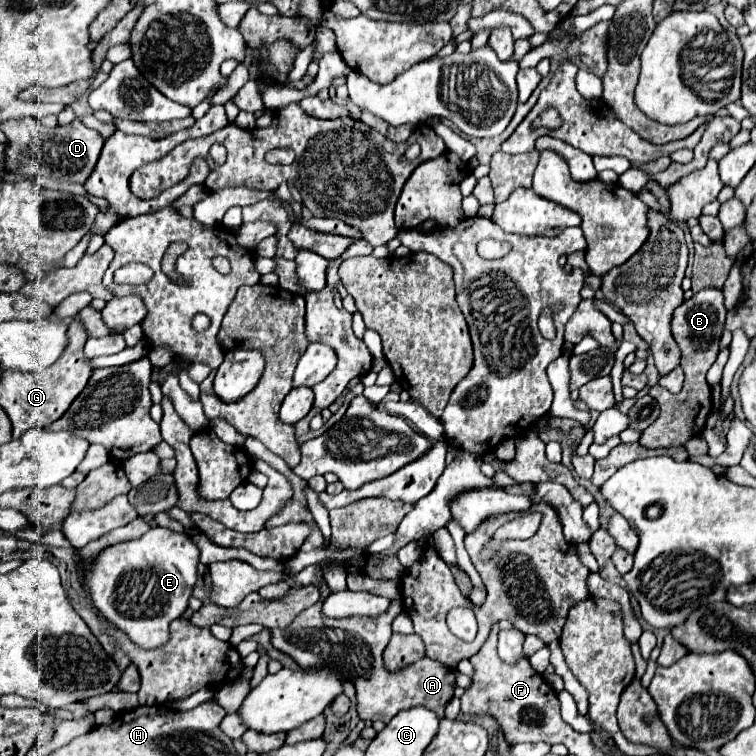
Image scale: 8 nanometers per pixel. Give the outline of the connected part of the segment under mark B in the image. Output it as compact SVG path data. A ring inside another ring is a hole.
M716 288L700 290L698 294L694 294L690 300L686 300L684 304L680 304L674 310L674 316L671 319L671 332L681 349L680 366L686 374L686 380L684 380L684 386L678 394L672 394L662 386L652 386L648 390L648 394L652 398L656 398L660 404L660 416L652 426L648 426L642 432L642 438L638 442L644 448L684 446L684 442L690 440L692 436L696 436L700 430L696 422L698 422L698 414L702 408L702 400L704 400L704 424L706 424L706 418L712 412L712 388L706 382L706 372L718 356L724 320L726 320L724 298L722 298L722 290L716 290Z

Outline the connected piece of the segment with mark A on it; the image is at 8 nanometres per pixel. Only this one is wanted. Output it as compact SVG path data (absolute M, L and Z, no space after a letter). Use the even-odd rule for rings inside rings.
M400 598L392 600L392 606L386 614L376 618L324 618L320 614L320 602L314 608L302 610L292 626L284 630L272 630L272 644L290 654L302 668L332 668L344 680L352 680L356 688L358 700L358 716L362 720L382 720L388 724L392 716L400 710L408 710L412 706L424 706L434 710L440 718L444 716L446 704L452 700L456 690L456 674L458 668L446 666L432 658L422 658L402 670L390 672L386 670L383 660L383 649L392 635L392 622L402 611Z

